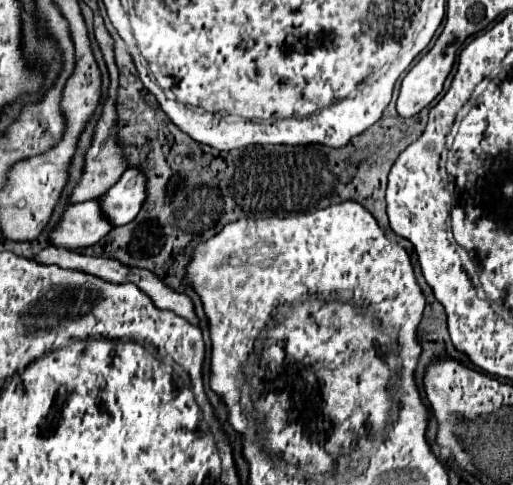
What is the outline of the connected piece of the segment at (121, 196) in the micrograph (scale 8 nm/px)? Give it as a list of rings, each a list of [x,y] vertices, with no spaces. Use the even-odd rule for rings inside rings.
[[[126,169],[118,183],[114,183],[102,197],[98,197],[102,217],[112,227],[130,223],[138,215],[142,199],[146,199],[144,187],[142,173],[138,169]]]

